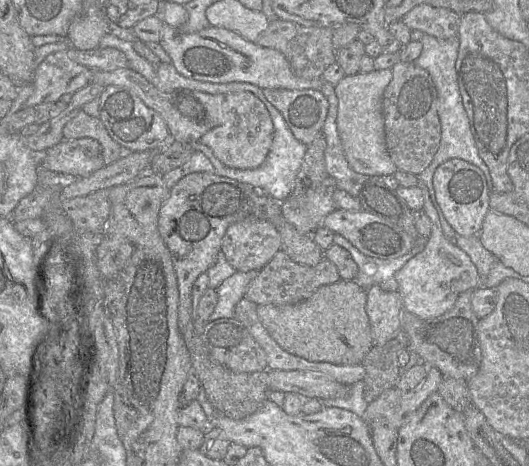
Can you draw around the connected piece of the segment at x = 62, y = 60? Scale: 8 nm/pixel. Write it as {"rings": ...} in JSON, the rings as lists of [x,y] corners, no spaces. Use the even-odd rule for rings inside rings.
{"rings":[[[67,50],[57,51],[48,55],[34,70],[32,84],[34,91],[26,100],[25,107],[47,102],[55,102],[63,95],[73,94],[91,81],[93,70],[71,60]]]}

